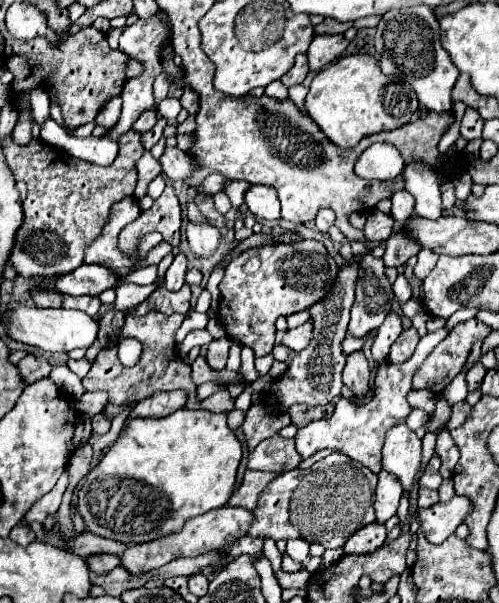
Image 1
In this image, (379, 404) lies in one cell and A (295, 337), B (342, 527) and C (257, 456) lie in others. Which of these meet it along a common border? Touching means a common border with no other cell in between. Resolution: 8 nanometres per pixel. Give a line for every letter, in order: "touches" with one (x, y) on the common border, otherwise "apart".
A: apart
B: touches (357, 461)
C: touches (297, 449)

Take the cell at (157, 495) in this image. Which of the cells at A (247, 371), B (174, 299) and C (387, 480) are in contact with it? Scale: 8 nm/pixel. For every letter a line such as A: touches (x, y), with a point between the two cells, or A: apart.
A: apart
B: apart
C: apart

